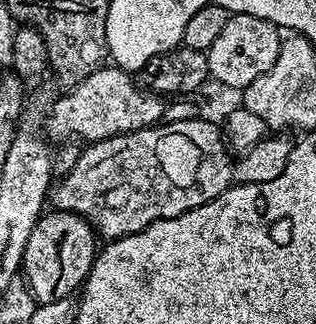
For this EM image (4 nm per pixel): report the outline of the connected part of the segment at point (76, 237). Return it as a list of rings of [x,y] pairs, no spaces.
[[[50,209],[36,221],[32,237],[28,237],[28,245],[24,245],[20,275],[38,303],[70,299],[81,288],[94,264],[94,239],[96,232],[89,221],[71,211]]]

